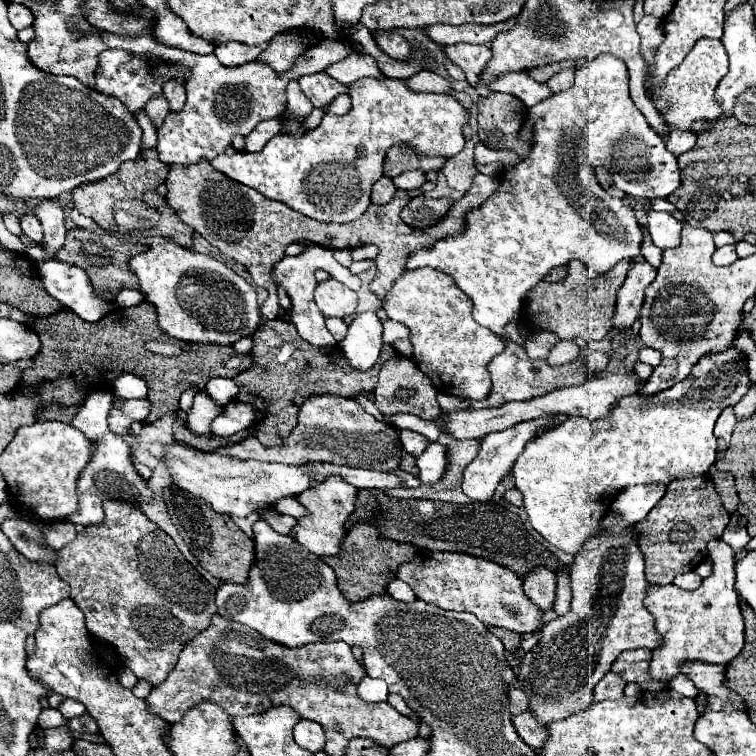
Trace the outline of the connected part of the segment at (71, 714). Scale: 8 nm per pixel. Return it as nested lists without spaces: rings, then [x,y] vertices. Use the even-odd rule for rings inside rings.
[[[66,698],[62,702],[62,706],[60,706],[60,712],[64,714],[64,718],[76,718],[76,716],[82,716],[84,714],[84,708],[82,708],[80,702]]]

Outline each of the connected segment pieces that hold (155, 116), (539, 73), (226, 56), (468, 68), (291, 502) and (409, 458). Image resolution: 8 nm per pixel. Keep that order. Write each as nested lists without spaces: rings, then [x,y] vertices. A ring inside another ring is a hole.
[[[156,96],[156,98],[148,100],[148,104],[144,106],[144,110],[146,110],[146,114],[152,118],[154,126],[160,128],[160,124],[162,124],[164,118],[166,118],[166,114],[170,112],[170,106],[168,106],[168,100],[166,100],[164,96]]]
[[[564,60],[564,62],[556,62],[556,64],[548,64],[548,66],[534,68],[534,70],[530,70],[528,74],[530,74],[534,80],[538,80],[538,82],[546,82],[546,80],[550,80],[554,74],[558,74],[562,68],[572,68],[572,66],[576,66],[574,60]]]
[[[268,42],[260,44],[260,46],[248,46],[248,44],[220,44],[216,46],[214,54],[216,58],[224,64],[224,66],[236,66],[236,64],[246,64],[258,58],[260,52],[264,52],[268,46]]]
[[[462,42],[462,44],[448,46],[446,56],[464,70],[470,86],[478,86],[480,74],[484,72],[484,68],[488,66],[488,62],[492,58],[492,50],[486,44],[466,44],[466,42]]]
[[[286,496],[286,498],[276,500],[274,510],[278,510],[280,514],[294,516],[294,518],[300,518],[300,516],[304,516],[304,514],[306,514],[306,508],[304,508],[304,506],[302,506],[294,496]]]
[[[402,452],[402,462],[400,462],[400,468],[412,476],[418,476],[418,468],[416,468],[416,458],[408,452]]]

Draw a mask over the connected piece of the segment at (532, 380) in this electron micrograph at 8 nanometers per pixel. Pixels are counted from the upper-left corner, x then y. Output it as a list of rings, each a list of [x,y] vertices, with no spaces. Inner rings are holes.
[[[506,340],[506,348],[502,354],[494,356],[488,362],[488,371],[492,380],[492,392],[480,400],[480,402],[470,402],[472,408],[492,408],[492,406],[500,406],[504,402],[512,402],[512,400],[532,400],[536,396],[544,396],[546,392],[552,392],[556,388],[562,386],[574,386],[574,384],[584,384],[588,380],[588,372],[586,372],[586,358],[588,358],[588,344],[584,342],[580,346],[580,354],[576,356],[576,360],[560,366],[560,368],[552,368],[546,360],[532,360],[528,358],[528,354],[524,352],[522,344],[516,344],[512,340]]]

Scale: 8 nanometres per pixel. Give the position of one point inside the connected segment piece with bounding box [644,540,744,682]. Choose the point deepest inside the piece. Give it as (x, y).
(706, 624)

